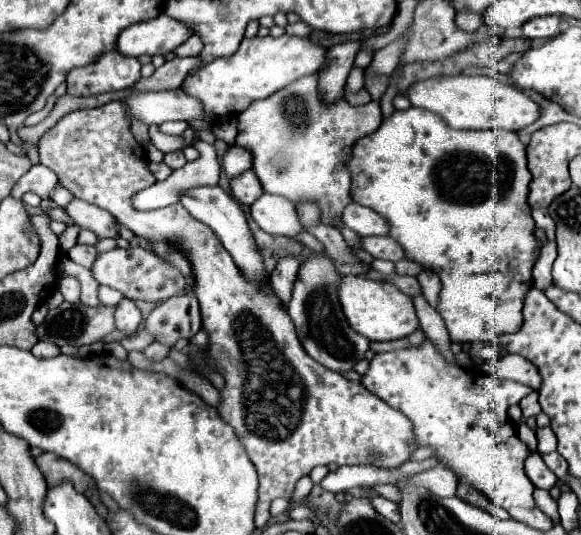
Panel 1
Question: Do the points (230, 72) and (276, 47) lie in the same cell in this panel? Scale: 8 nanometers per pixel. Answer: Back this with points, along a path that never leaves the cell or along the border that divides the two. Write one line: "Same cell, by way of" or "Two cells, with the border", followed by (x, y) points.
Same cell, by way of (253, 60)

